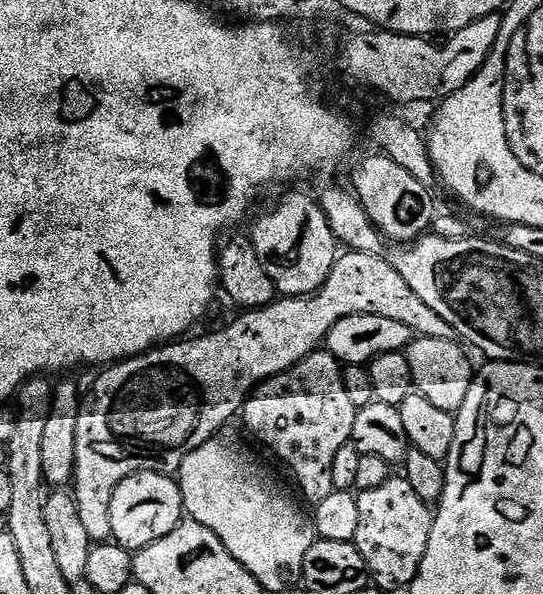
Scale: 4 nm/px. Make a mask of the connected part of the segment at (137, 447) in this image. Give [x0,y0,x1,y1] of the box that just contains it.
[72,250,459,542]

